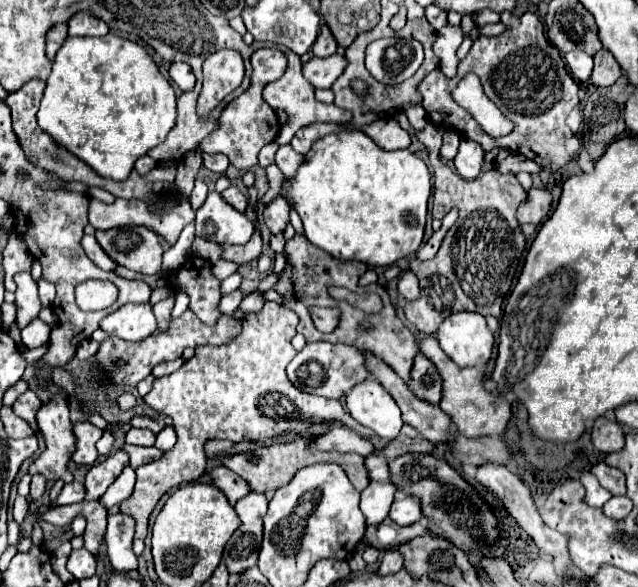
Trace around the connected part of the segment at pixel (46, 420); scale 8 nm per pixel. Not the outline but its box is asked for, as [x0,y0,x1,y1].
[30,393,76,483]

